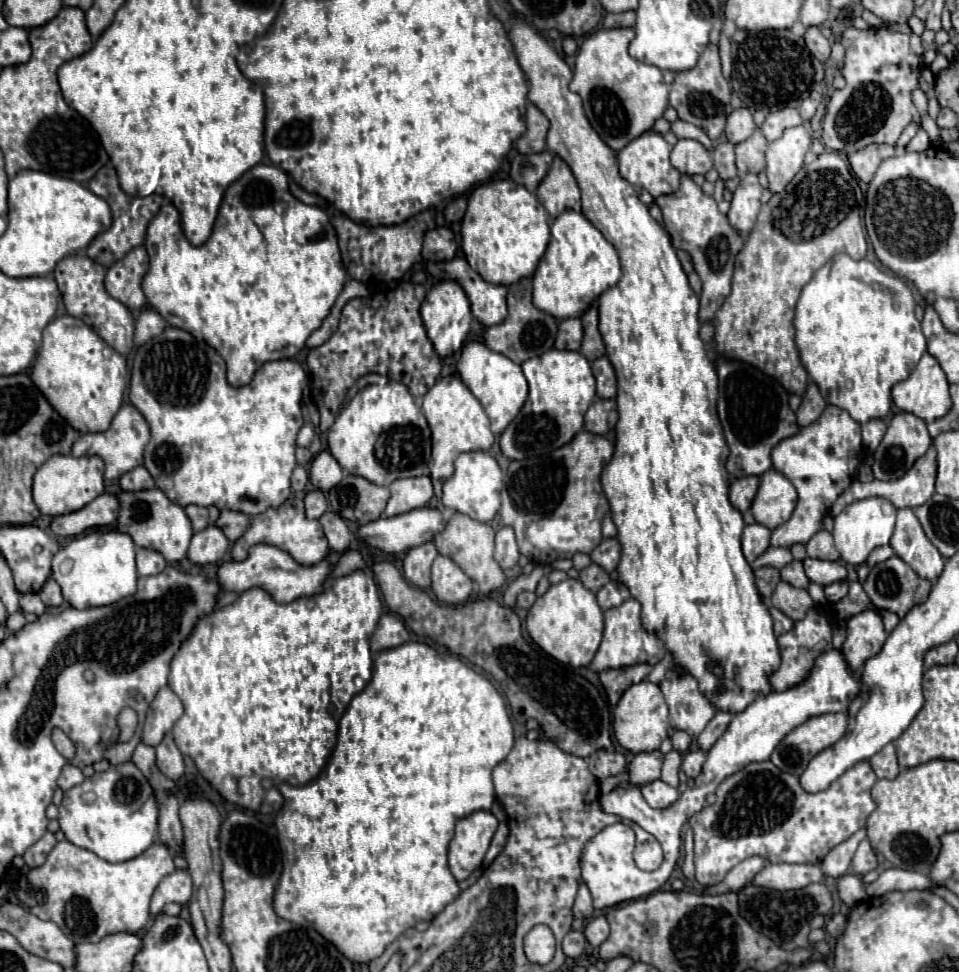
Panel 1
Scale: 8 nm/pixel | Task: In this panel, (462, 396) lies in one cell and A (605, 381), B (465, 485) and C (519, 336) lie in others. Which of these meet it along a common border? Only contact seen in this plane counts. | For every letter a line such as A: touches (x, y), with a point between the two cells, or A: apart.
A: apart
B: touches (456, 458)
C: apart

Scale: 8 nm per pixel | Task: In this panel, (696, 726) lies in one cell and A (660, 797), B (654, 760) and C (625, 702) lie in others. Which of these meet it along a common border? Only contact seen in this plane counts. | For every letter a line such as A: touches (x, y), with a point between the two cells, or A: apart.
A: apart
B: apart
C: touches (666, 704)

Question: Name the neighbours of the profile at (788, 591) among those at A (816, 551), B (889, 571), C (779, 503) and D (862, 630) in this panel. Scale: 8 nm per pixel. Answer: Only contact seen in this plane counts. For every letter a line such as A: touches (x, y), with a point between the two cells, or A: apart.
A: apart
B: apart
C: apart
D: apart

